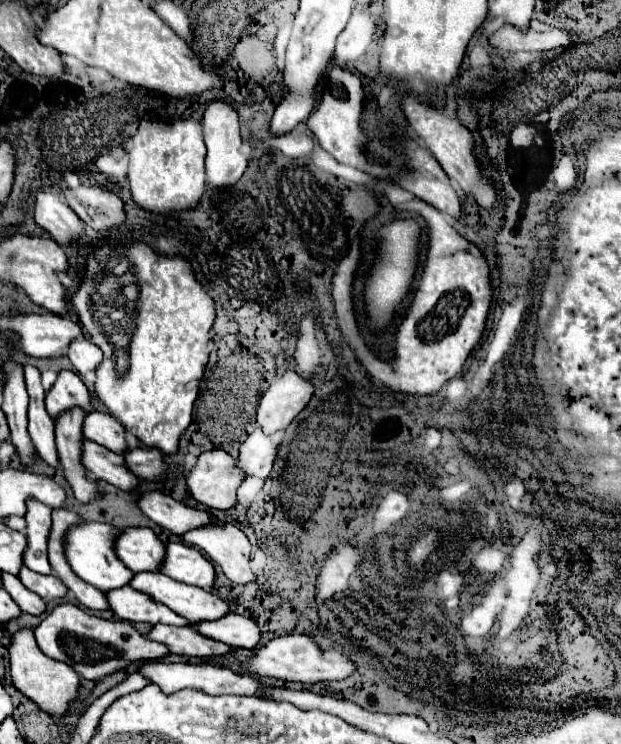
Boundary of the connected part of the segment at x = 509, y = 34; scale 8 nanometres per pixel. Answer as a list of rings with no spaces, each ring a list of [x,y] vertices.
[[[530,21],[528,29],[514,29],[514,25],[502,25],[498,31],[492,33],[490,45],[504,51],[548,51],[554,47],[570,45],[574,37],[576,35],[564,29]]]

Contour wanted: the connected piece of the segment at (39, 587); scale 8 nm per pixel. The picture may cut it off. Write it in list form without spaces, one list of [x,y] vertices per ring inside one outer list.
[[[22,567],[18,579],[34,593],[38,593],[44,601],[50,601],[50,599],[60,599],[60,597],[66,597],[66,585],[62,585],[62,581],[56,577],[56,575],[40,575],[40,573],[34,573],[30,571],[28,567]]]

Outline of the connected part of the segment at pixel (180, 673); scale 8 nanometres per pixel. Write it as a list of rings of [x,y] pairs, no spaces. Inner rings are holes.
[[[148,661],[144,663],[144,667],[140,669],[140,673],[144,677],[150,677],[152,683],[156,683],[164,693],[174,693],[174,691],[182,691],[182,689],[202,689],[210,695],[256,695],[256,697],[264,697],[270,691],[268,683],[262,683],[260,679],[256,679],[254,675],[246,675],[246,673],[236,673],[228,667],[216,667],[210,663],[198,663],[198,665],[190,665],[190,663],[158,663],[158,661]]]

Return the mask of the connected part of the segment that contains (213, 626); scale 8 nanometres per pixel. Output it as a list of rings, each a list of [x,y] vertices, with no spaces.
[[[230,613],[218,621],[204,621],[192,627],[206,637],[218,639],[232,647],[244,647],[244,649],[256,649],[262,637],[262,631],[254,619],[236,613]]]

